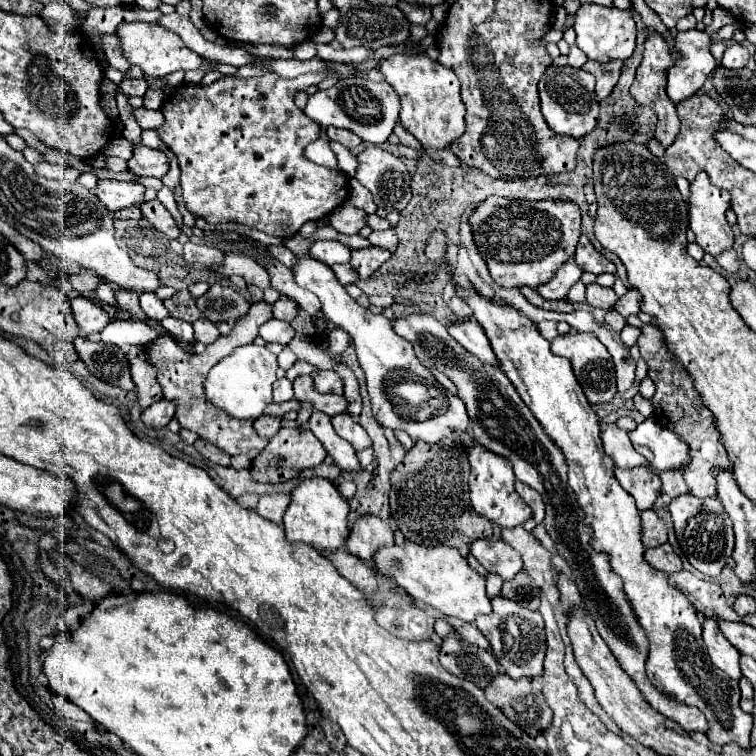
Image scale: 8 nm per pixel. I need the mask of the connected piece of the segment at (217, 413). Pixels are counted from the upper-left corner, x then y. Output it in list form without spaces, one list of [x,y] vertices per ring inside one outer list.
[[[266,301],[260,303],[252,303],[250,311],[244,317],[238,317],[232,325],[232,331],[228,335],[218,337],[216,343],[204,347],[204,351],[188,351],[182,349],[170,335],[168,331],[162,327],[160,321],[152,321],[152,319],[144,319],[144,323],[158,331],[158,339],[148,341],[144,345],[140,345],[140,349],[144,351],[144,355],[148,357],[148,361],[156,367],[156,379],[160,381],[162,393],[166,401],[172,401],[176,405],[176,415],[174,419],[180,423],[182,429],[190,429],[194,431],[198,437],[210,441],[212,445],[216,445],[218,449],[224,449],[228,455],[244,455],[248,459],[254,459],[264,447],[266,447],[266,439],[260,439],[256,435],[256,431],[252,429],[252,421],[250,419],[234,419],[228,413],[224,413],[222,409],[216,409],[214,405],[208,405],[206,397],[204,397],[204,379],[206,373],[212,365],[216,365],[216,361],[224,359],[228,353],[232,353],[236,347],[248,345],[258,337],[258,327],[262,323],[266,323],[268,319],[272,319],[272,305],[268,305]]]

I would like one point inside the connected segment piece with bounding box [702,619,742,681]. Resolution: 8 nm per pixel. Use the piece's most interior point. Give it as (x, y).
(723, 654)

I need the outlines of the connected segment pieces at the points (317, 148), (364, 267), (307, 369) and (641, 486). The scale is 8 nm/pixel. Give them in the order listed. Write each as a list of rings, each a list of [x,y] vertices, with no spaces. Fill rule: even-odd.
[[[322,127],[322,131],[320,131],[318,141],[310,143],[310,145],[306,147],[304,155],[306,155],[310,161],[318,163],[318,165],[324,165],[324,167],[328,167],[328,169],[338,169],[338,159],[336,159],[334,151],[332,151],[330,145],[328,145],[328,137],[326,137],[324,127]]]
[[[366,247],[366,249],[356,249],[352,251],[352,259],[350,265],[358,271],[360,279],[368,279],[384,261],[388,261],[392,253],[380,247]]]
[[[296,361],[288,371],[288,379],[296,379],[296,375],[304,375],[304,373],[312,373],[312,365],[306,363],[306,361]]]
[[[648,467],[638,469],[616,469],[618,483],[636,499],[638,511],[646,511],[654,505],[658,493],[660,493],[660,479],[654,475]]]

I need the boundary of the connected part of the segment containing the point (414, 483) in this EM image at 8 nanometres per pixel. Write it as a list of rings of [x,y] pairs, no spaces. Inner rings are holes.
[[[442,439],[434,445],[416,441],[414,449],[408,451],[404,461],[394,469],[390,491],[392,519],[404,533],[406,541],[426,547],[440,545],[442,541],[448,547],[456,547],[462,557],[468,557],[472,541],[480,537],[492,537],[492,523],[486,517],[474,513],[470,505],[470,467],[466,457],[466,451],[450,439]]]

